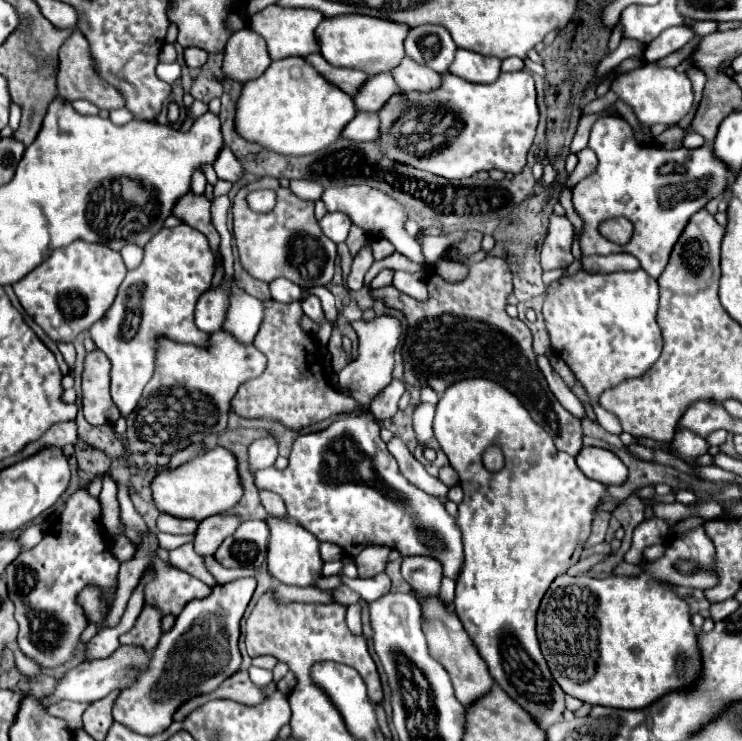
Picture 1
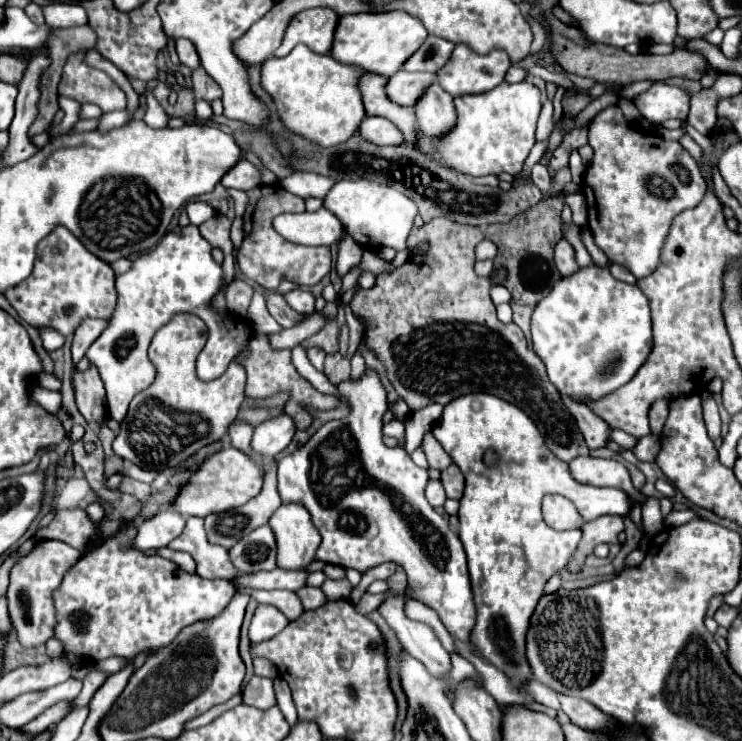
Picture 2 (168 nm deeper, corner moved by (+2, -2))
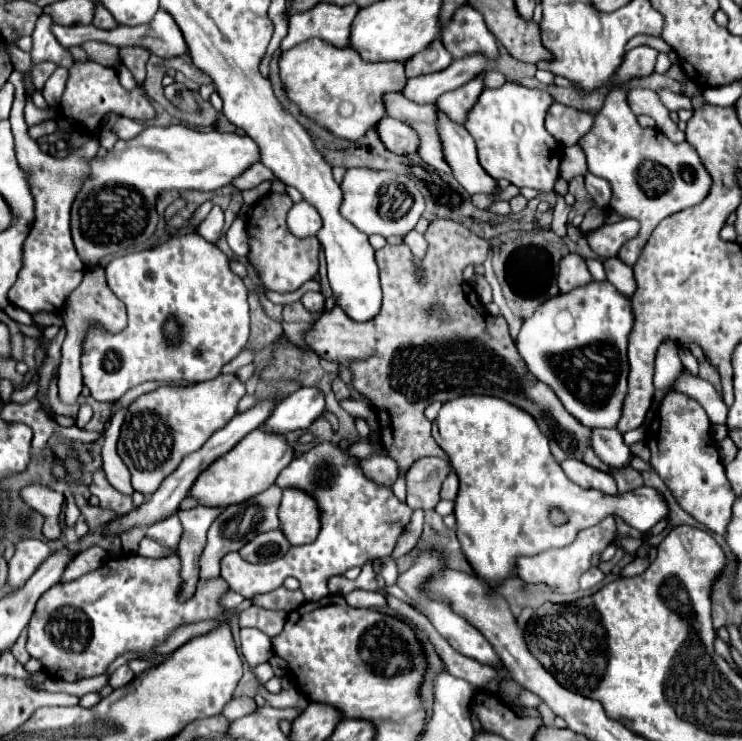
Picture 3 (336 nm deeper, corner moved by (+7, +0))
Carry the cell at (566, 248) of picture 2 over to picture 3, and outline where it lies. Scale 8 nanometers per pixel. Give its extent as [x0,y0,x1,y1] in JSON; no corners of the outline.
[557,254,591,292]

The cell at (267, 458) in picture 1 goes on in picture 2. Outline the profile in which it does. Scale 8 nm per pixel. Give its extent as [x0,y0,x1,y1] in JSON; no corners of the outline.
[252,414,296,458]

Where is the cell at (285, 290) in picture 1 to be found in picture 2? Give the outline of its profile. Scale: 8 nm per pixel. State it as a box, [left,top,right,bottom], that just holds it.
[286,290,314,314]

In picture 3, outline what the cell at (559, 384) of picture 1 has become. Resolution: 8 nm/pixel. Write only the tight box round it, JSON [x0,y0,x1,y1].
[591,428,631,466]

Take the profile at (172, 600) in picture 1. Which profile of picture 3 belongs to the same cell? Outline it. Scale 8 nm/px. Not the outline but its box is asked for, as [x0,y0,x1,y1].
[27,556,229,682]

